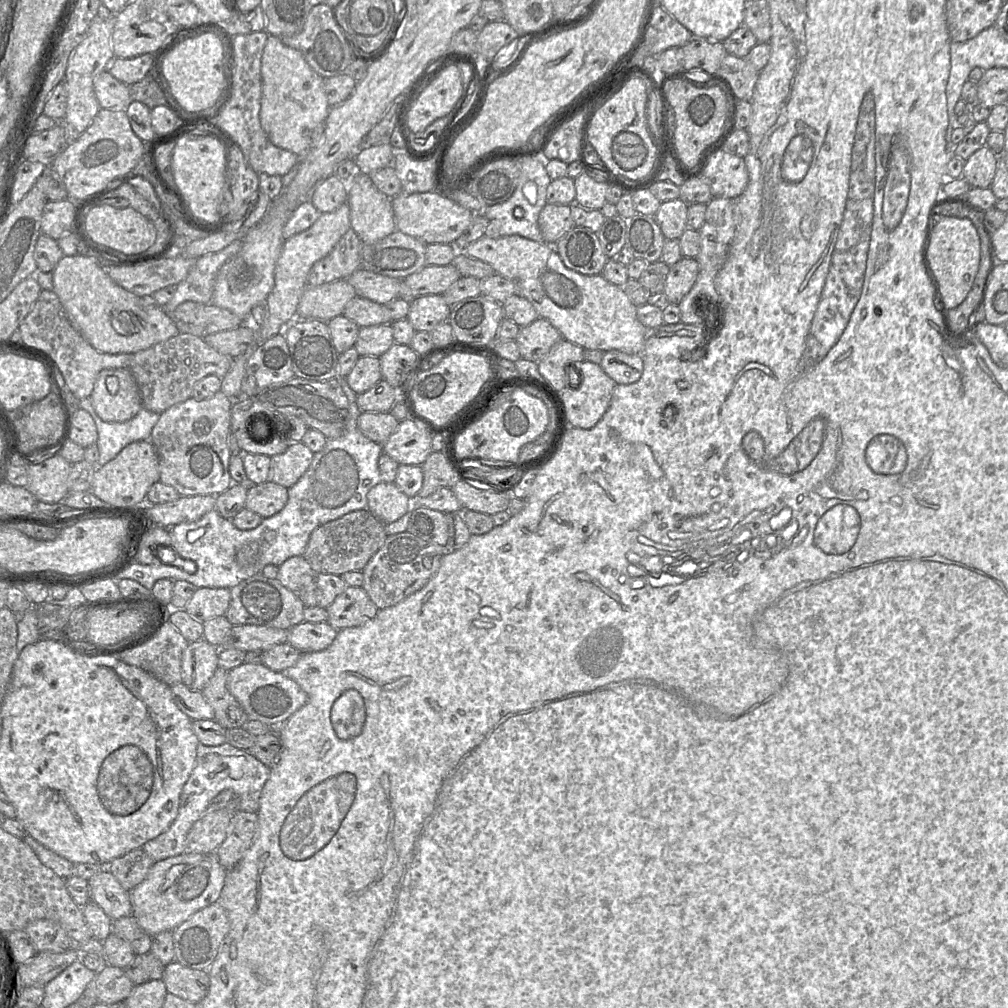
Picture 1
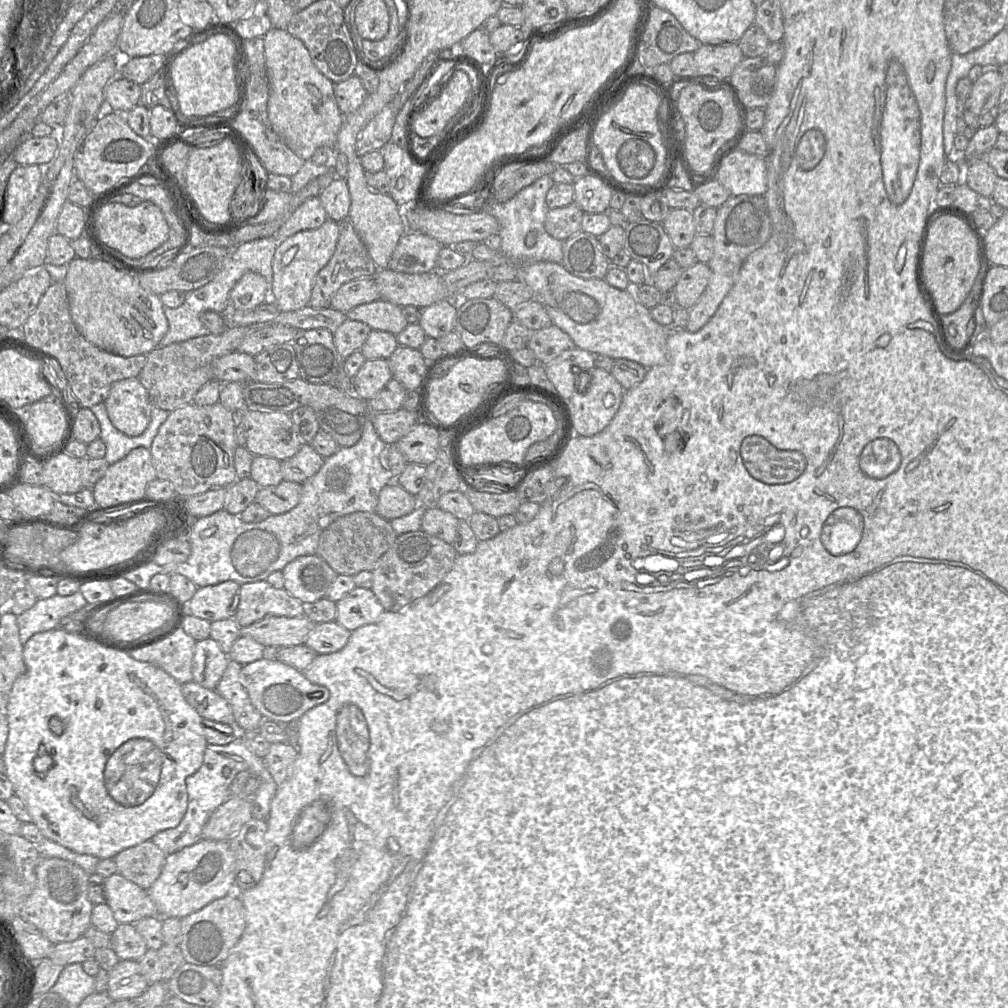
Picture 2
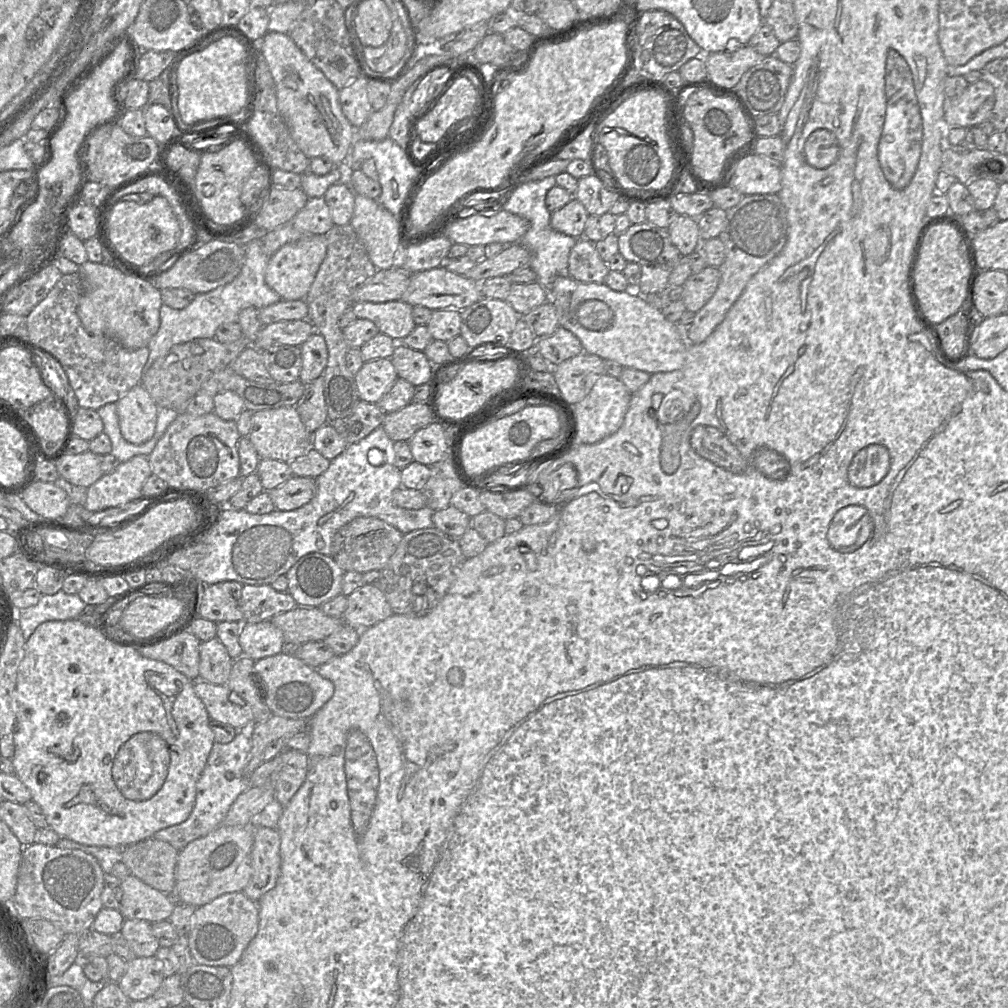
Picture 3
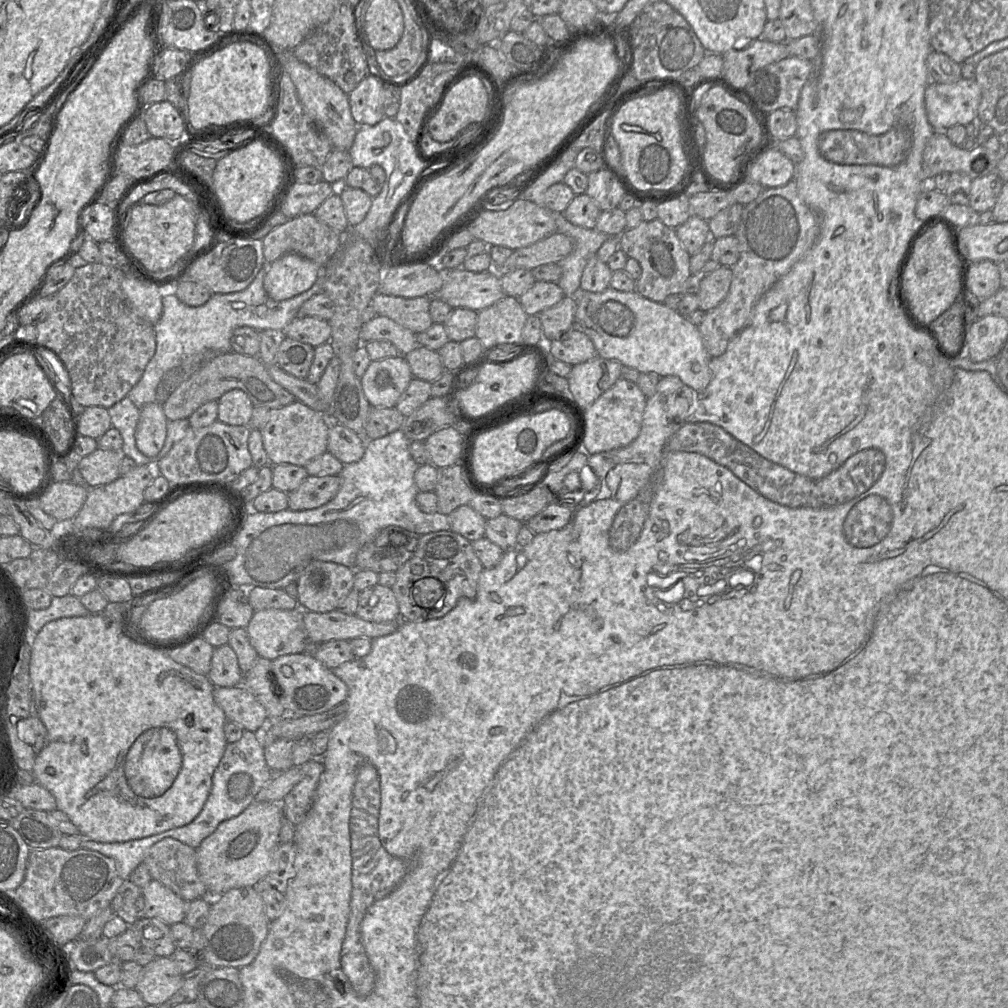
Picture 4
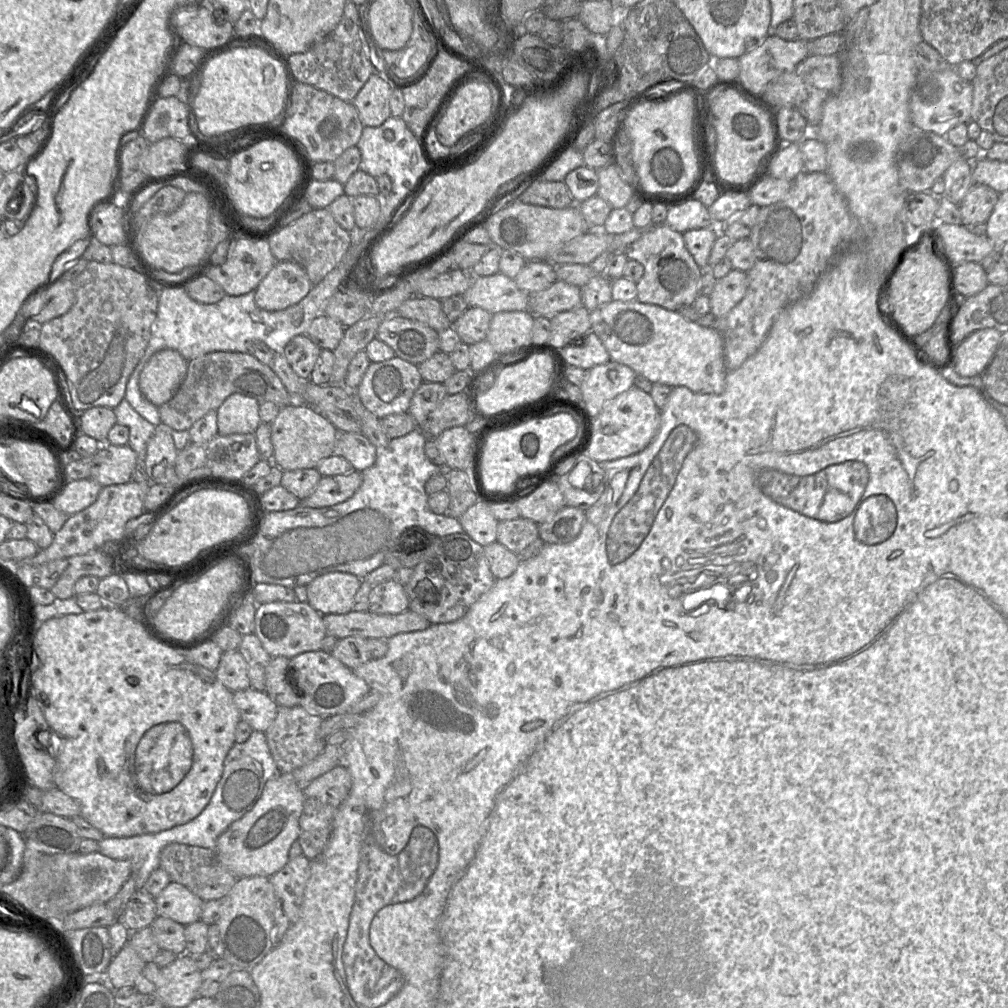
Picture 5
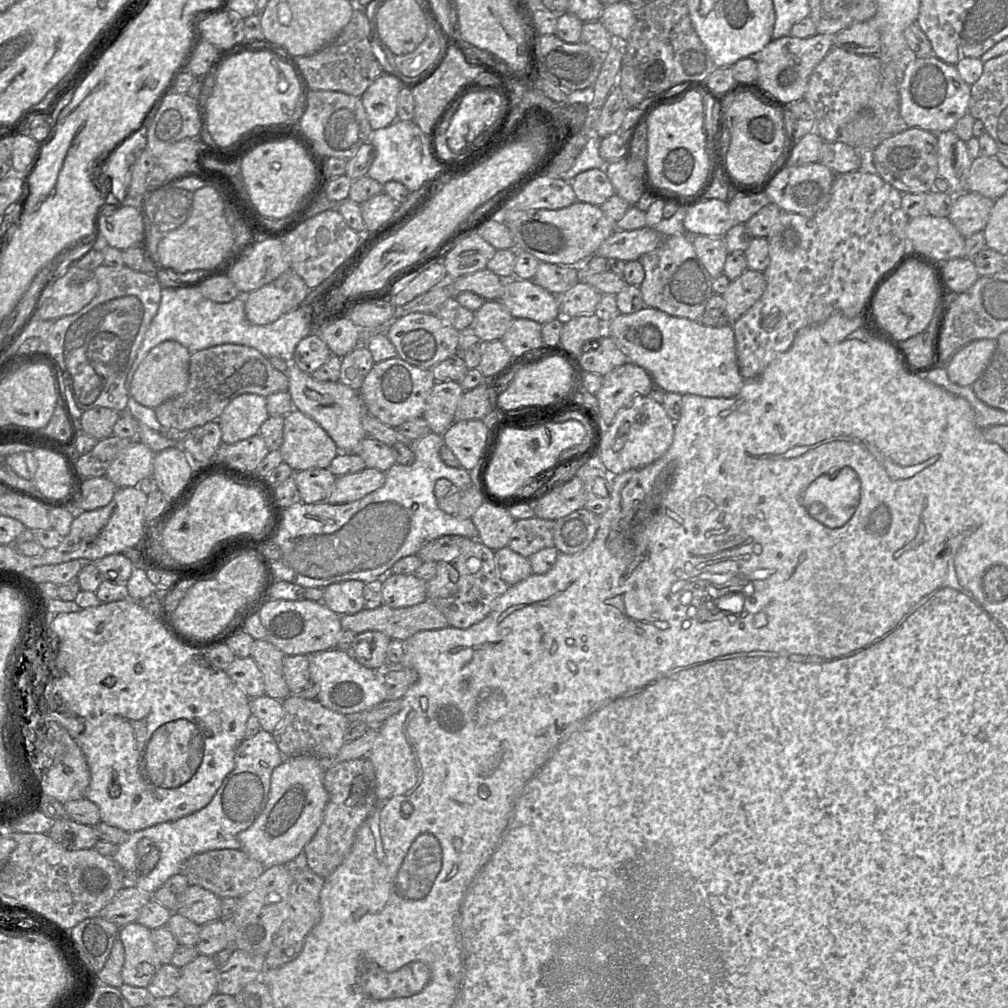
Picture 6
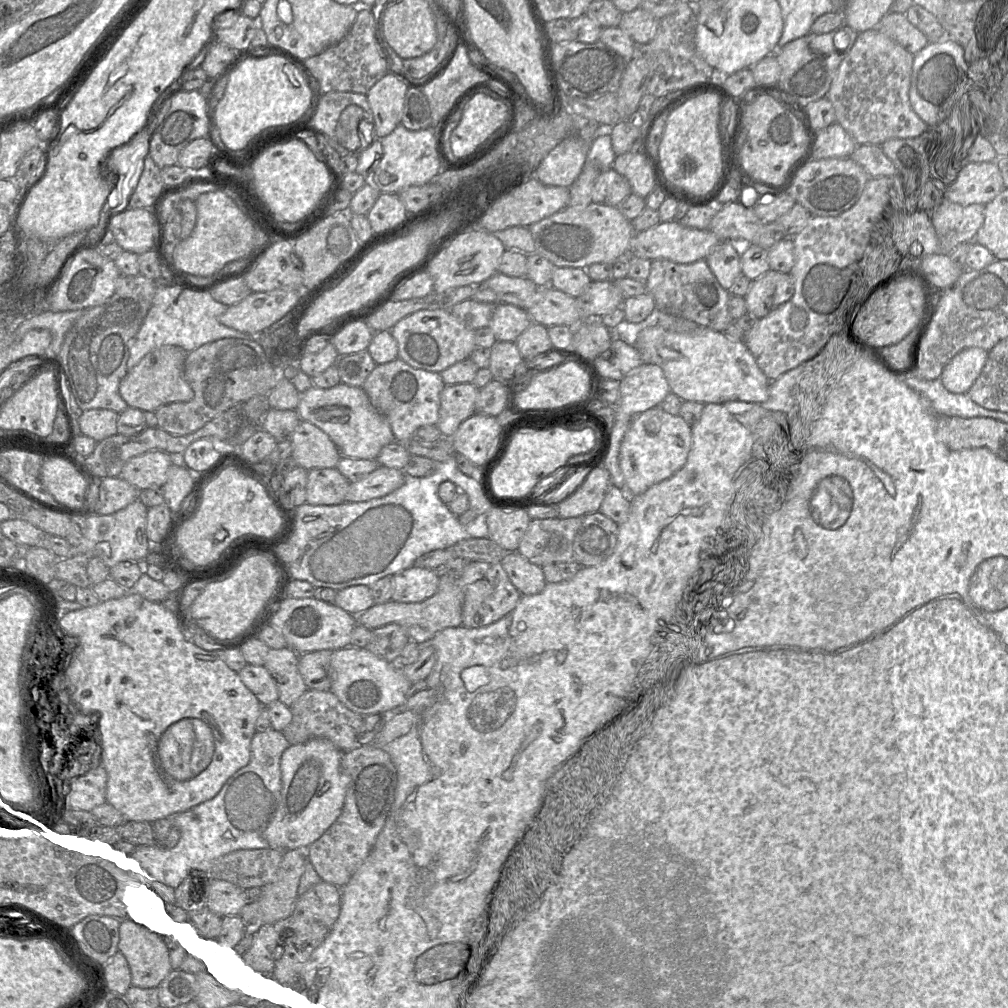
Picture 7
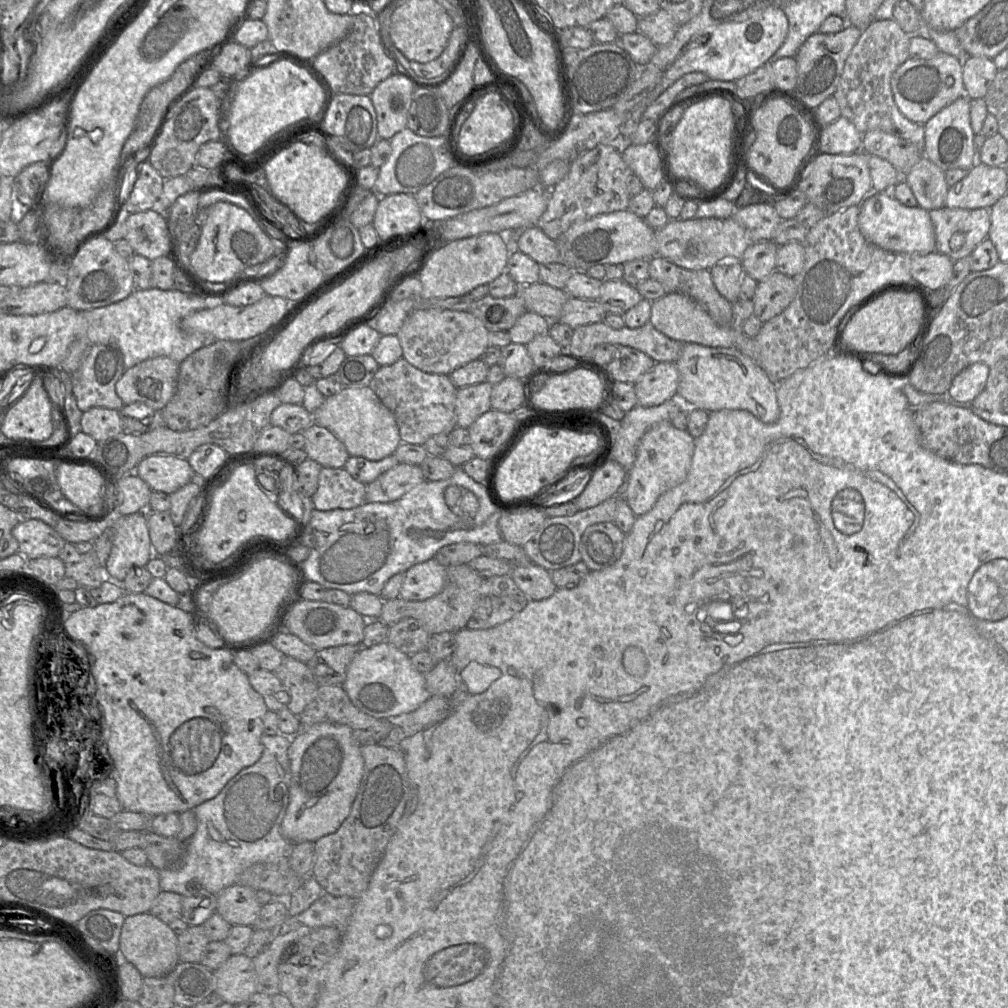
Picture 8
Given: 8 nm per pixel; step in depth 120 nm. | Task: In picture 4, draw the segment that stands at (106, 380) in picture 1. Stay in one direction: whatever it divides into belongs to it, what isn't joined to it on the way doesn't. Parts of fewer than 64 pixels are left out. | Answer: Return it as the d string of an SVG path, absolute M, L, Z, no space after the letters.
M152 402L140 409L140 417L135 431L138 450L148 457L155 457L164 446L167 421L162 403Z

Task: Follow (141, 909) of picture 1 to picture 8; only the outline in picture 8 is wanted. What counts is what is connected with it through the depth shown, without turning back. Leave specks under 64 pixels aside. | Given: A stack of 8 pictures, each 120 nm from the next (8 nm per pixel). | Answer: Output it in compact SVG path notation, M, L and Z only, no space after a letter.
M329 722L301 729L291 737L293 742L288 749L291 772L289 805L281 823L281 833L293 844L315 842L325 835L336 832L351 811L364 773L361 745L353 737L353 731L349 726Z

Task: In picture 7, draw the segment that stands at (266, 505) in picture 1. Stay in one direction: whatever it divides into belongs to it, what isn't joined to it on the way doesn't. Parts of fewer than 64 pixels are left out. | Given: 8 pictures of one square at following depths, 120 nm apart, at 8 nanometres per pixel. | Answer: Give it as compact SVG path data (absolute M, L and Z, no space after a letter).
M380 466L366 477L352 482L345 496L346 502L363 502L390 494L405 481L403 470Z

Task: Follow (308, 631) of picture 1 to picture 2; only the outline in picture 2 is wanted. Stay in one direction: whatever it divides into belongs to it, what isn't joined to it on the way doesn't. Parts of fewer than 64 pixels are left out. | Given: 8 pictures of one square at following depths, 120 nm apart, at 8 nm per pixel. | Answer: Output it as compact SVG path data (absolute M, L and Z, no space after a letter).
M336 621L315 624L305 645L318 654L329 654L341 650L348 642L351 632Z

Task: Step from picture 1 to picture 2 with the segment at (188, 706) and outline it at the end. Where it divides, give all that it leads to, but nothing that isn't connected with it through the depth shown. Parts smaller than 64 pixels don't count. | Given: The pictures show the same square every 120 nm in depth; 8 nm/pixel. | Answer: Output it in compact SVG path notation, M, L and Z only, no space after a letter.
M194 681L181 684L182 694L189 705L205 719L234 725L234 715L229 703L215 690Z

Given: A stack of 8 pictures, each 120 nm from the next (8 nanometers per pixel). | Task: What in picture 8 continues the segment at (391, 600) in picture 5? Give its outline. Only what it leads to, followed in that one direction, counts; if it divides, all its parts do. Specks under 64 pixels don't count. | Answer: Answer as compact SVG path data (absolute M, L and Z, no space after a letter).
M435 558L415 564L405 572L399 597L423 601L439 594L445 585L447 567Z

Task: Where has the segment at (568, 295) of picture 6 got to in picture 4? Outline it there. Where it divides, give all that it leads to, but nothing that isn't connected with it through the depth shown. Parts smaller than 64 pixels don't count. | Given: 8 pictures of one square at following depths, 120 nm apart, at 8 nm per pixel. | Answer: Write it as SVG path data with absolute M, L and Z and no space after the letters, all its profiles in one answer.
M536 281L535 284L518 299L527 315L536 315L554 306L565 297L565 293L555 282Z

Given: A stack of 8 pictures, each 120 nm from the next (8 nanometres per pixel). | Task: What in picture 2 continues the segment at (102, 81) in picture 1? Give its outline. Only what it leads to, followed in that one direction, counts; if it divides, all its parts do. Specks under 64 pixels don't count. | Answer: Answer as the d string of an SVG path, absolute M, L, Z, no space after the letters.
M118 75L105 88L105 109L125 115L139 104L140 96L141 85Z

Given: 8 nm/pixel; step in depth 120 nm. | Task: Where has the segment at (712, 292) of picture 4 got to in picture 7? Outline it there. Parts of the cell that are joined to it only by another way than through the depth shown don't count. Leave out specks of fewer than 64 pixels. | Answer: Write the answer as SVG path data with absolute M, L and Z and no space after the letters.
M768 270L751 280L744 296L747 313L754 320L767 316L793 295L793 284L789 273Z

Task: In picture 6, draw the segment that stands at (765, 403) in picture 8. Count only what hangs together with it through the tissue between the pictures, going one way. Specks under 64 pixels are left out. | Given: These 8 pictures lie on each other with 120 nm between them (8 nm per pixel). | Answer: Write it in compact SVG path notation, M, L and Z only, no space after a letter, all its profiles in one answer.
M644 307L632 314L620 313L605 325L605 331L627 356L628 362L644 368L665 392L731 398L739 393L745 381L737 362L732 326L705 326L695 320Z

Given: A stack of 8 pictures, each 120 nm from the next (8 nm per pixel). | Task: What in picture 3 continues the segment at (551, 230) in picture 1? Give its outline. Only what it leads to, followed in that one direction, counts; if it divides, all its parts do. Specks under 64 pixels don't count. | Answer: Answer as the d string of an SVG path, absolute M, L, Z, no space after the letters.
M573 196L565 206L551 212L550 225L560 233L581 238L584 236L588 217L589 213L583 204Z

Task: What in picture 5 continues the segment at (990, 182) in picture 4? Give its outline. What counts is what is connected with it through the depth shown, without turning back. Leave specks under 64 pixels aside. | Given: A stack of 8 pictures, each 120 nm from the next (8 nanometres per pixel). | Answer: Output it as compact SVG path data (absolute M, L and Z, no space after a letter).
M975 183L972 184L958 203L962 224L964 226L986 222L998 200L999 193L993 188Z

